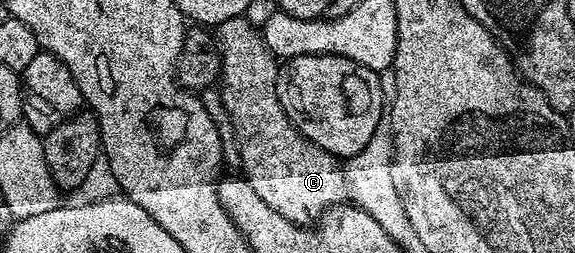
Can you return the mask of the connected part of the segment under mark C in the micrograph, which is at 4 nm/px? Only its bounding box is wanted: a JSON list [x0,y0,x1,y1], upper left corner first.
[218,16,350,224]

